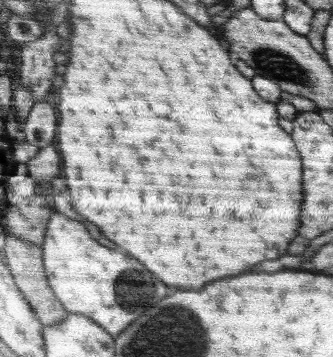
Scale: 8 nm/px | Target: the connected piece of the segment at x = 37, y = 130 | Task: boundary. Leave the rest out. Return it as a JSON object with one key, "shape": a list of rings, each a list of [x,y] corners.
{"shape":[[[44,100],[38,101],[38,104],[32,109],[25,126],[30,144],[38,144],[40,148],[54,144],[54,140],[58,136],[58,112],[56,112],[54,104],[52,102],[44,102]]]}

